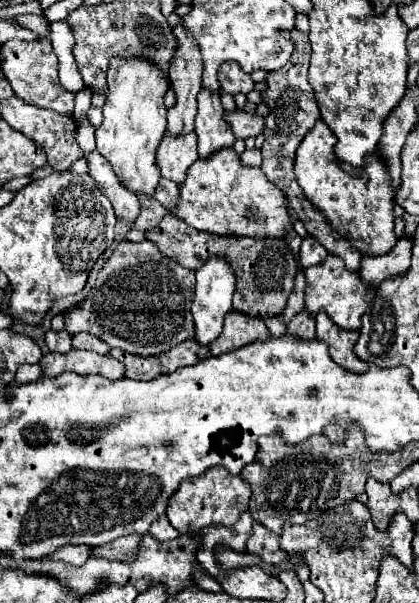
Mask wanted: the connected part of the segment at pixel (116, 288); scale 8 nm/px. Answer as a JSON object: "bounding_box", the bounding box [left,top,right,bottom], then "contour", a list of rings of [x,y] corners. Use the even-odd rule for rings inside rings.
{"bounding_box":[61,241,195,355],"contour":[[[121,241],[113,255],[105,261],[97,275],[95,287],[89,291],[83,303],[77,307],[69,307],[61,311],[65,319],[65,329],[69,333],[91,333],[105,341],[111,347],[119,347],[125,353],[133,355],[157,355],[173,345],[193,339],[193,317],[189,313],[189,305],[193,301],[193,285],[195,285],[195,271],[181,267],[177,261],[159,253],[159,249],[151,241]]]}

